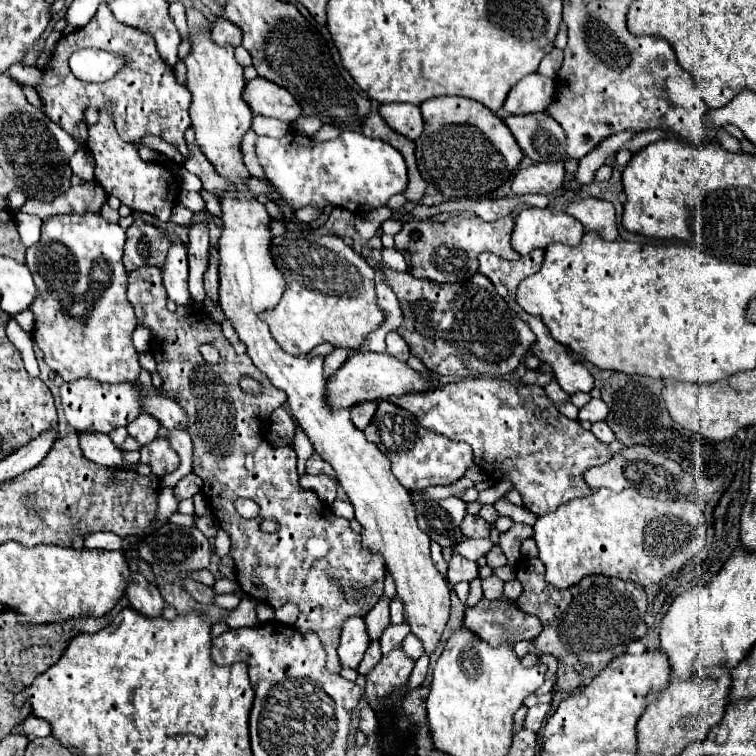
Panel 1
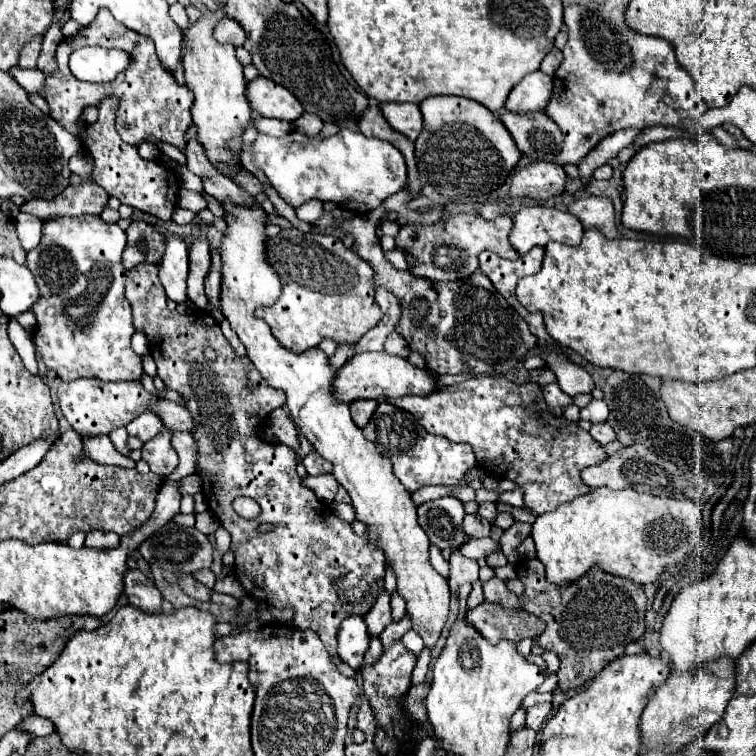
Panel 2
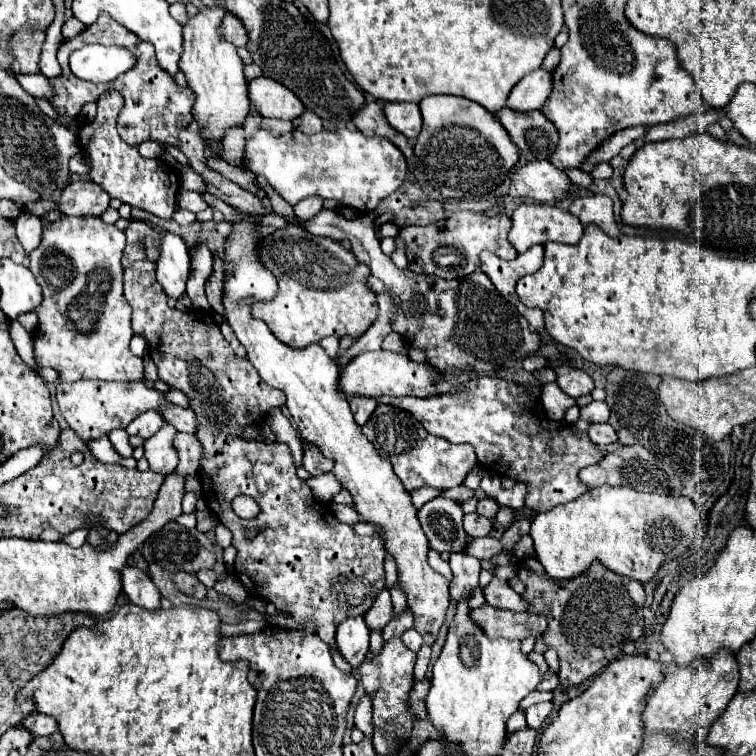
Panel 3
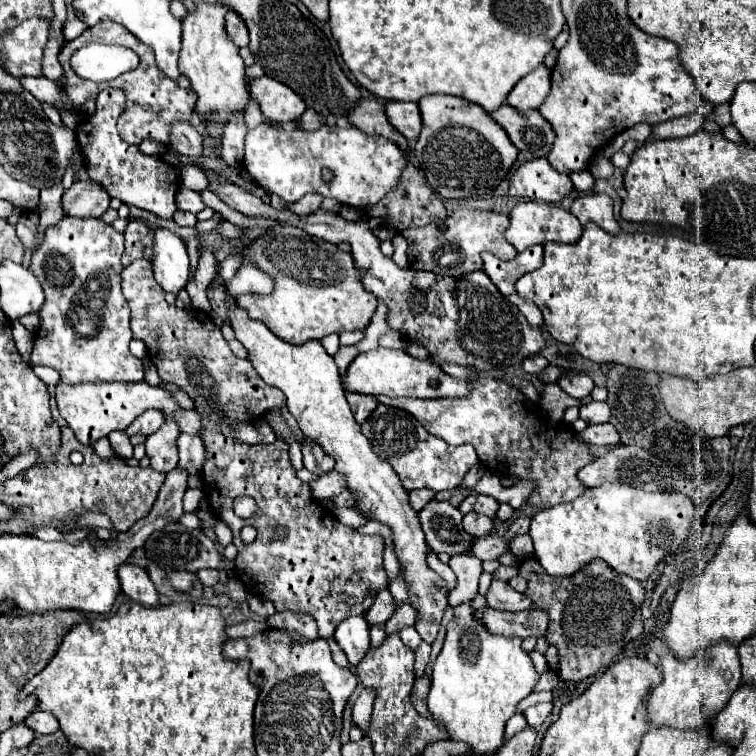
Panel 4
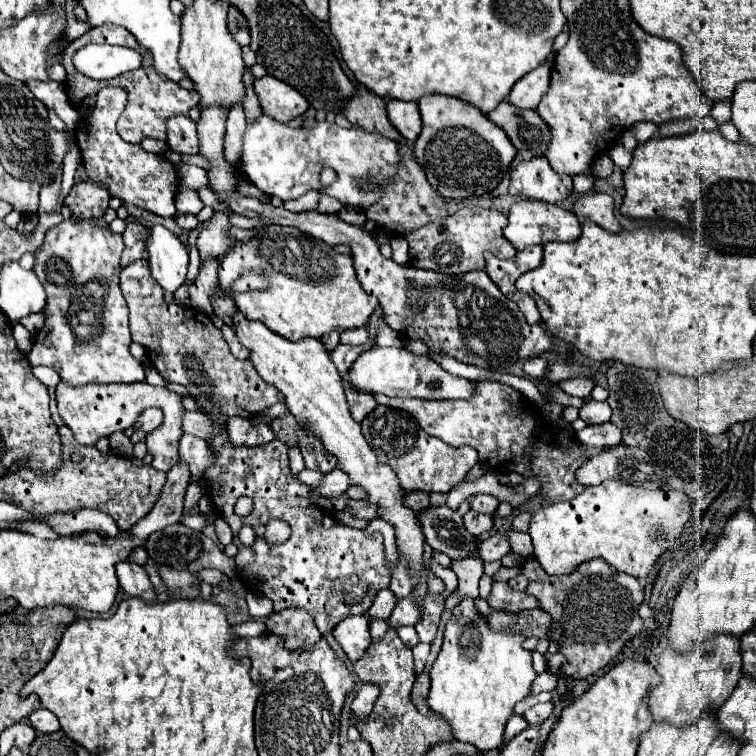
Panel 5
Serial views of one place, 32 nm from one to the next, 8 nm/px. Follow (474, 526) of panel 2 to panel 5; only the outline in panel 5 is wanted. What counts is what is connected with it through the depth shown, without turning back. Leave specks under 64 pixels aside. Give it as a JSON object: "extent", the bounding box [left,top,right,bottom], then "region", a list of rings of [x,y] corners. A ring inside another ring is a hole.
{"extent":[464,512,492,536],"region":[[[468,512],[464,516],[464,526],[470,534],[474,536],[482,536],[486,532],[492,530],[492,516],[490,514],[478,514],[478,512]]]}

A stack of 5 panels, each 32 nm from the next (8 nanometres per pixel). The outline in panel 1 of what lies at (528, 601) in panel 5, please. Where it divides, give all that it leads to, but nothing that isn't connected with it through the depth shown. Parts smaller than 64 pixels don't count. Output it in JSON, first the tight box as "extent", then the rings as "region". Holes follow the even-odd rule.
{"extent":[482,576,510,600],"region":[[[496,576],[482,580],[482,590],[484,590],[486,600],[510,600],[504,596],[504,582]]]}

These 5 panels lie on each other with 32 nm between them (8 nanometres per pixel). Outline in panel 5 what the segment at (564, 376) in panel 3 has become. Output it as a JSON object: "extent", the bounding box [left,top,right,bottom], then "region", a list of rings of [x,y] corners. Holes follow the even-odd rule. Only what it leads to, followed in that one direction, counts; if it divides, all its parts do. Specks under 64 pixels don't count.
{"extent":[560,380,594,400],"region":[[[566,380],[560,388],[570,396],[578,396],[578,398],[586,400],[594,388],[594,382],[592,380]]]}

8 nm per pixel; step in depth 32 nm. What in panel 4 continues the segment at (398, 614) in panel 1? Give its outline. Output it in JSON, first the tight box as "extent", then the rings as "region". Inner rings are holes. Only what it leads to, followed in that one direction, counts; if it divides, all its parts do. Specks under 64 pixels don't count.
{"extent":[388,570,408,604],"region":[[[400,570],[400,572],[398,572],[398,576],[390,582],[388,590],[392,592],[392,596],[394,596],[394,602],[396,602],[396,604],[402,604],[402,602],[408,598],[408,582],[406,582],[406,578],[404,578],[404,572],[402,572],[402,570]]]}

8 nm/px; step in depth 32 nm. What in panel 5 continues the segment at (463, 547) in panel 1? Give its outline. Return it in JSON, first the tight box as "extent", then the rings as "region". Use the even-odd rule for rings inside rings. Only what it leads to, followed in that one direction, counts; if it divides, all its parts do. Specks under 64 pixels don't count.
{"extent":[480,534,510,562],"region":[[[492,534],[490,538],[484,538],[480,542],[480,558],[484,562],[502,560],[506,554],[510,554],[510,542],[504,534]]]}

